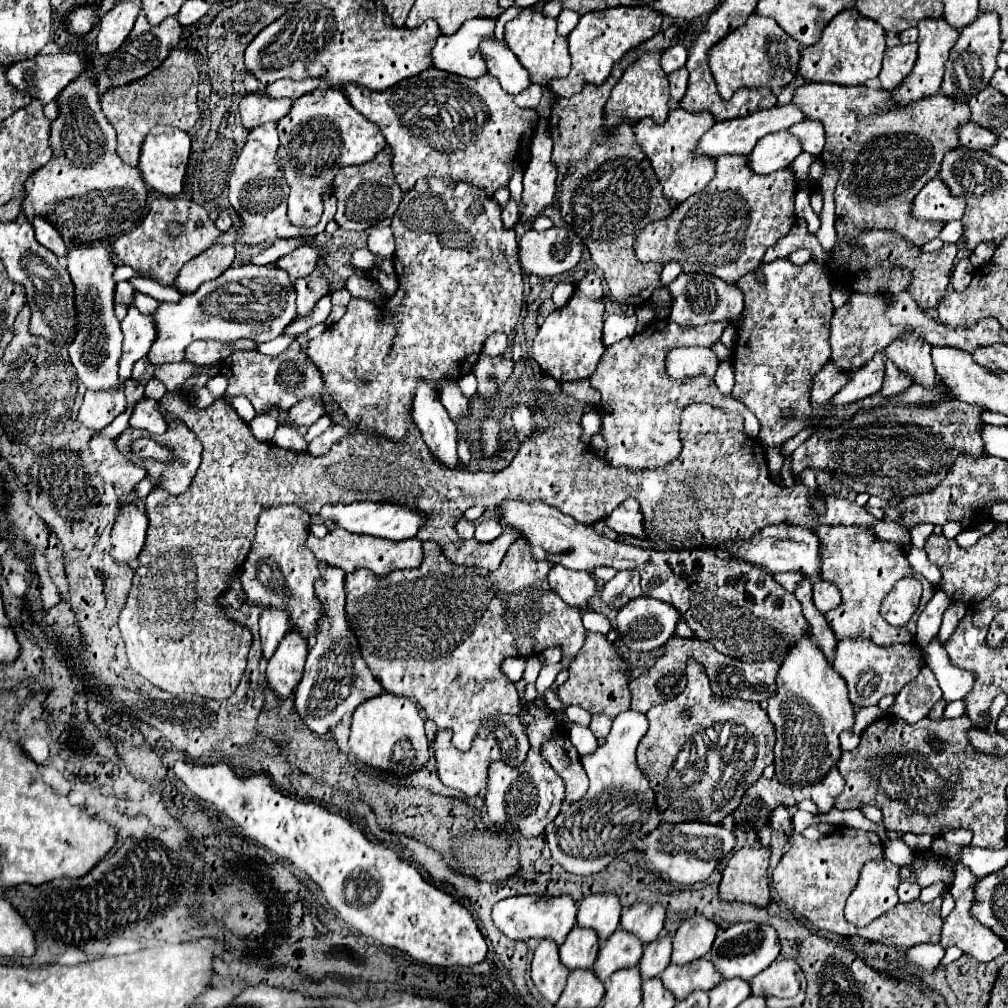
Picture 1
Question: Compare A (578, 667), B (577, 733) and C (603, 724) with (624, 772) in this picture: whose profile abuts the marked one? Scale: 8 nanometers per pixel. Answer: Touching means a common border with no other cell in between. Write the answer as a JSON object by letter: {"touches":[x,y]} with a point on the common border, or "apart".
{"A":{"touches":[620,712]},"B":{"touches":[591,754]},"C":{"touches":[610,729]}}

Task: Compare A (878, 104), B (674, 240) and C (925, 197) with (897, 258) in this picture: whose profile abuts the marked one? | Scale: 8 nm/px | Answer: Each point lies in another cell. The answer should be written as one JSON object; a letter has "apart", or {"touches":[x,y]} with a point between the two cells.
{"A":{"touches":[881,229]},"B":{"touches":[777,240]},"C":"apart"}

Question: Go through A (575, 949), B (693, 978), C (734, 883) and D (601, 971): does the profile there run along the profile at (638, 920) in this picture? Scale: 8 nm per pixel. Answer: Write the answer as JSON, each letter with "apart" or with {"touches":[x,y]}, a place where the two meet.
{"A":"apart","B":"apart","C":"apart","D":{"touches":[632,934]}}

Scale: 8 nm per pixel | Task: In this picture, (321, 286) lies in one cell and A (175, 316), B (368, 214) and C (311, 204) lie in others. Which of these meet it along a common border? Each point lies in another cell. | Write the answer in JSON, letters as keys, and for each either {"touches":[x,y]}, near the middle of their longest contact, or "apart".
{"A":{"touches":[295,299]},"B":"apart","C":"apart"}

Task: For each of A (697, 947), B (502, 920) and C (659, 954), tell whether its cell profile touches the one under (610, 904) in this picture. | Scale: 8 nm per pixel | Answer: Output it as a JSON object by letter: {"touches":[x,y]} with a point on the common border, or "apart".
{"A":"apart","B":{"touches":[576,913]},"C":"apart"}

